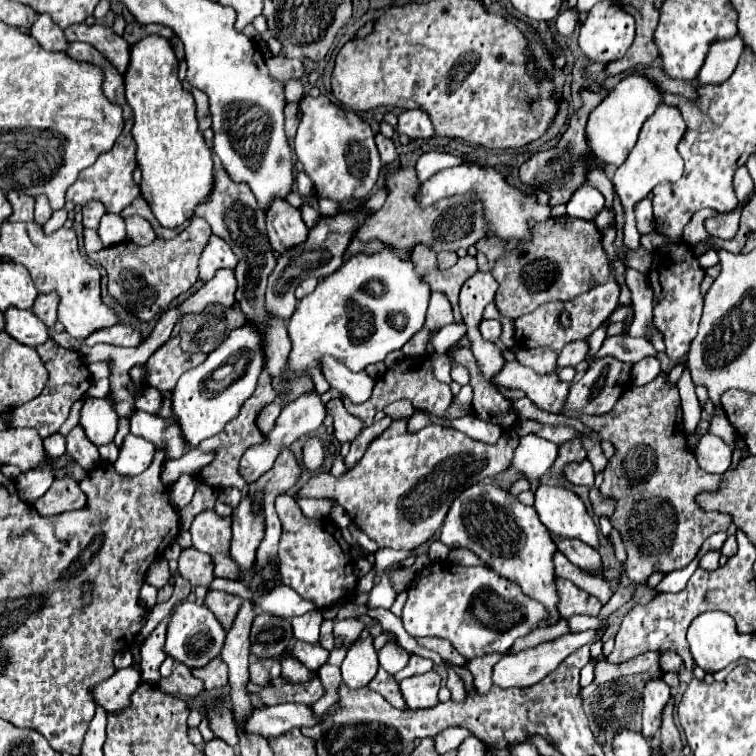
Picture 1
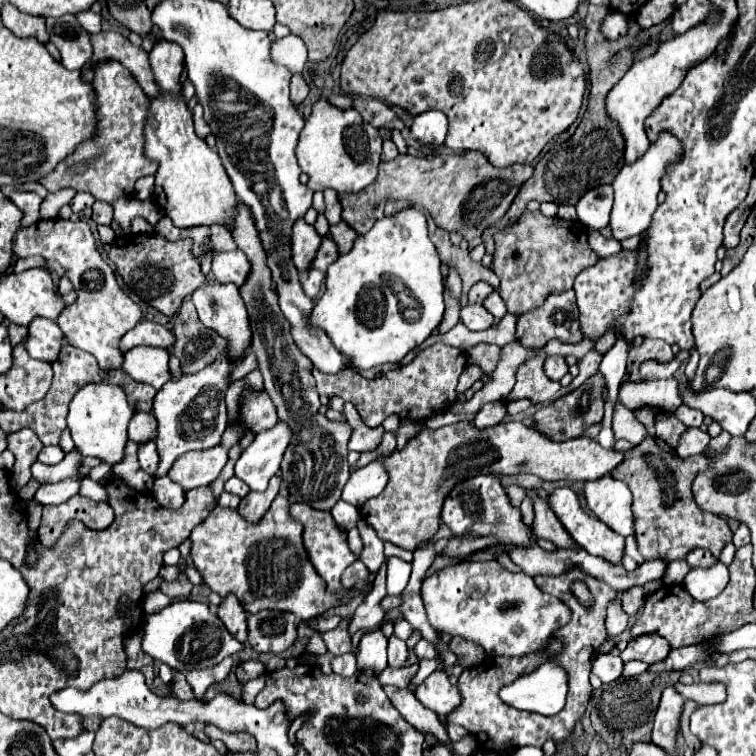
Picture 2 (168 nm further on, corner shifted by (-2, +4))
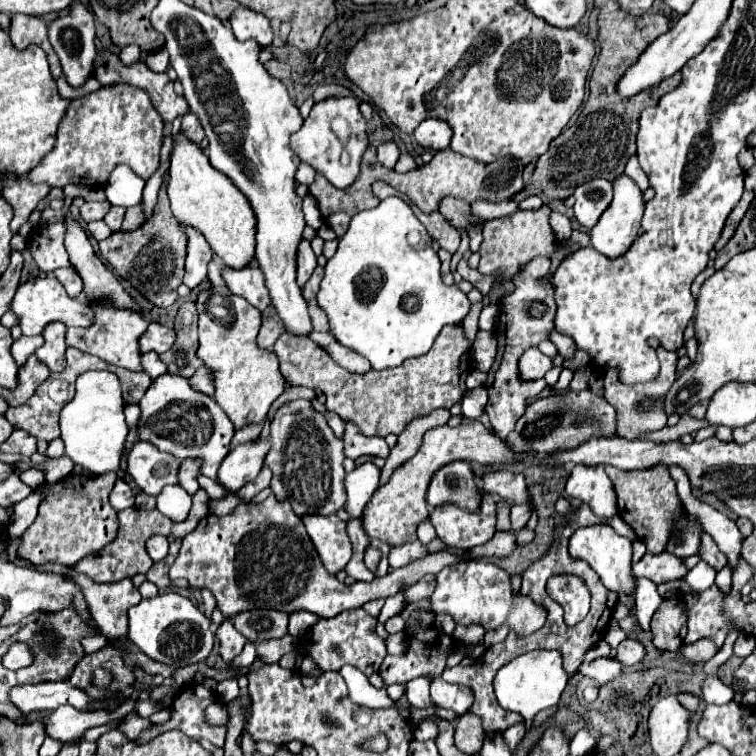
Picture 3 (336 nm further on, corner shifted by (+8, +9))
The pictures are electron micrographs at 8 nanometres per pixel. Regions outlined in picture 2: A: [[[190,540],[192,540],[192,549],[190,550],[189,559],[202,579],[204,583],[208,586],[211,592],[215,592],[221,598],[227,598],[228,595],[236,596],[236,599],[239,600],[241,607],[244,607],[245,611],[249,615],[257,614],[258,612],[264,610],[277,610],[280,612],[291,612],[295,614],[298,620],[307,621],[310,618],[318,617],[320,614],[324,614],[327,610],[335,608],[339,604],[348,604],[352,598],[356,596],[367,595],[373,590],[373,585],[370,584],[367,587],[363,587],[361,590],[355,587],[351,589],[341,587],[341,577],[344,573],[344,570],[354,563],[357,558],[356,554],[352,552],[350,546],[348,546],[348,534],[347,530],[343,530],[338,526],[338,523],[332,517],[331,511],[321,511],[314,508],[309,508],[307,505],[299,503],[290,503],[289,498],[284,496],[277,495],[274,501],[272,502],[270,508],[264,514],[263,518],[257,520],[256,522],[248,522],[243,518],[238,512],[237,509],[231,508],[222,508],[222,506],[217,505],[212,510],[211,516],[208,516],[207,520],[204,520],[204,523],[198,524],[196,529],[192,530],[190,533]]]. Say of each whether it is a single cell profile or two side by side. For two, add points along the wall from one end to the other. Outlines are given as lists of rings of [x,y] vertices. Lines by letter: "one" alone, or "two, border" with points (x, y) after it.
A: two, border (291, 503), (289, 513), (303, 525), (303, 545), (313, 567), (329, 591), (340, 588)

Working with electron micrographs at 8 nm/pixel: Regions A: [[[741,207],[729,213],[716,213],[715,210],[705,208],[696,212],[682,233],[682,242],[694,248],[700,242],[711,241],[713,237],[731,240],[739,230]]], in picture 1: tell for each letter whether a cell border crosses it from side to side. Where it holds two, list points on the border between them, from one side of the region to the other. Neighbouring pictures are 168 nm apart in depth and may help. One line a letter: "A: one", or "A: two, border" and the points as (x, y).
A: two, border (719, 214), (708, 217), (703, 222), (703, 227), (712, 237)

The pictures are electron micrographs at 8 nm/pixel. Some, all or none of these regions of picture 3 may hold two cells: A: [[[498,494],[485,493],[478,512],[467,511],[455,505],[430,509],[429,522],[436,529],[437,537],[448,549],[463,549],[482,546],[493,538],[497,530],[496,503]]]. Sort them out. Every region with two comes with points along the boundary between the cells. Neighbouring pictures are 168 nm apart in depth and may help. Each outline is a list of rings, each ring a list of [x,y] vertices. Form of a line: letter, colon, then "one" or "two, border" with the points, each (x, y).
A: one

